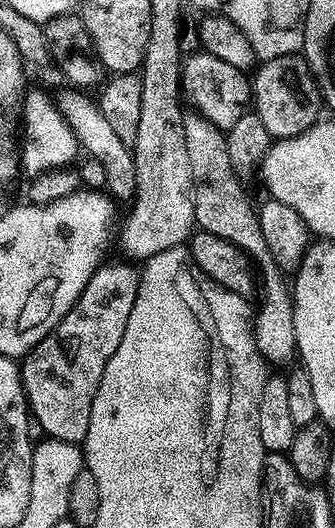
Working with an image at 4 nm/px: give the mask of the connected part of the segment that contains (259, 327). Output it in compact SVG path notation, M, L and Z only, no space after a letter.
M197 113L184 118L185 149L189 149L189 165L193 169L195 182L195 221L198 230L213 233L213 237L221 237L229 241L243 252L253 264L257 272L257 295L259 291L259 307L253 311L253 326L257 349L264 363L275 367L290 368L297 359L297 333L293 329L292 288L285 280L285 272L273 261L273 253L269 253L269 245L261 234L261 221L256 204L251 204L247 191L241 180L235 176L237 165L232 161L227 148L227 137L224 132L212 123L205 121Z

